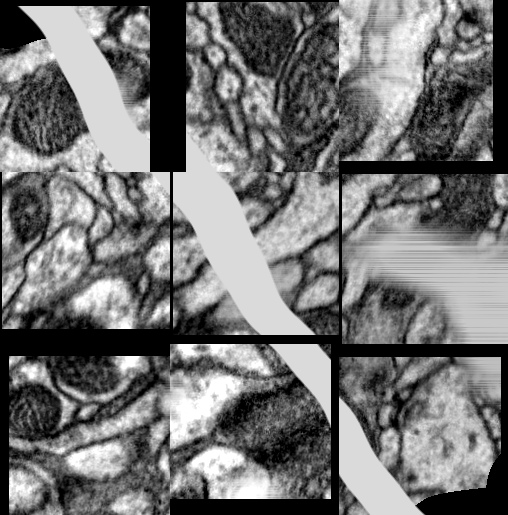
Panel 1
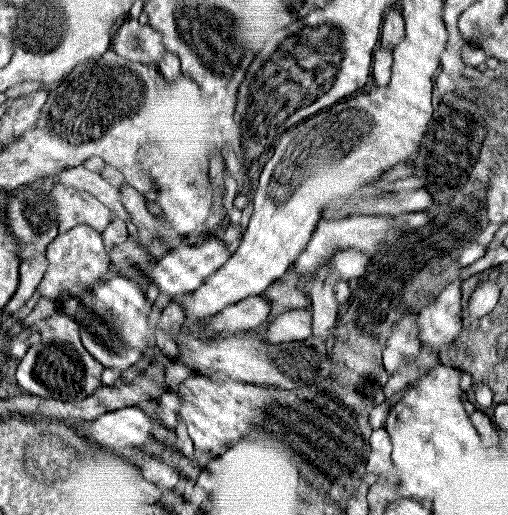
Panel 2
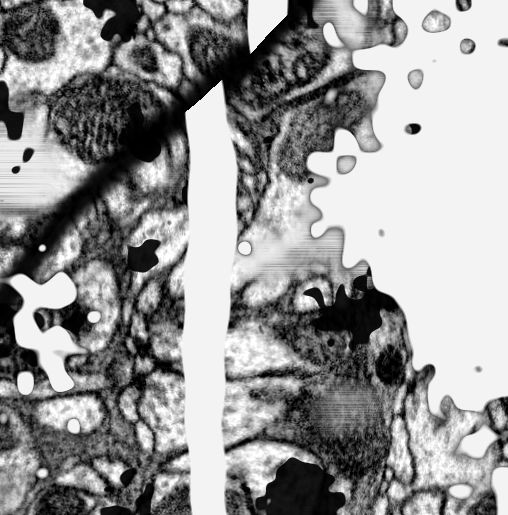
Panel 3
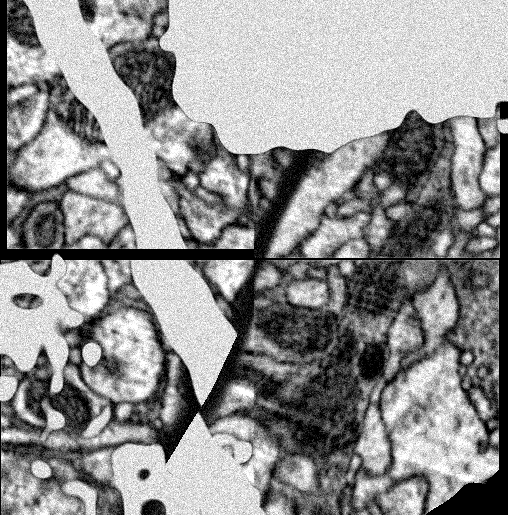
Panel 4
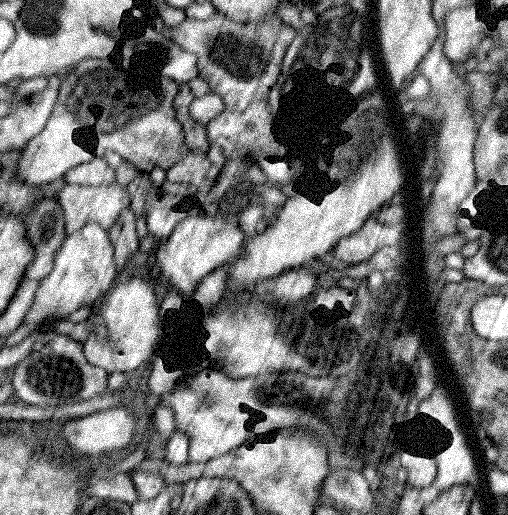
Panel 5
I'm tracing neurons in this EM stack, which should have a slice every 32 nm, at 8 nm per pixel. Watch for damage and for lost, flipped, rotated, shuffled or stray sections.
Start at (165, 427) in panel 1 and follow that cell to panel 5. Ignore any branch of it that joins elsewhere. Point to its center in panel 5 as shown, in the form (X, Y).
(164, 419)

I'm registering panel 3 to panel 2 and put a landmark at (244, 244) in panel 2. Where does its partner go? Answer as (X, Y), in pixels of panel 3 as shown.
(261, 211)

